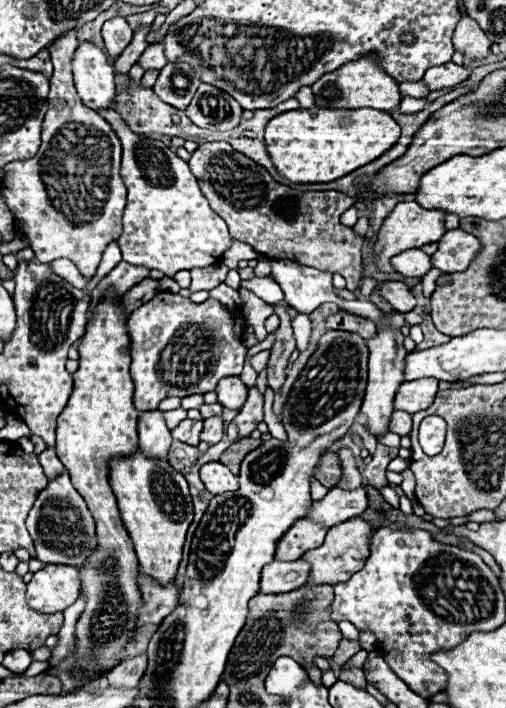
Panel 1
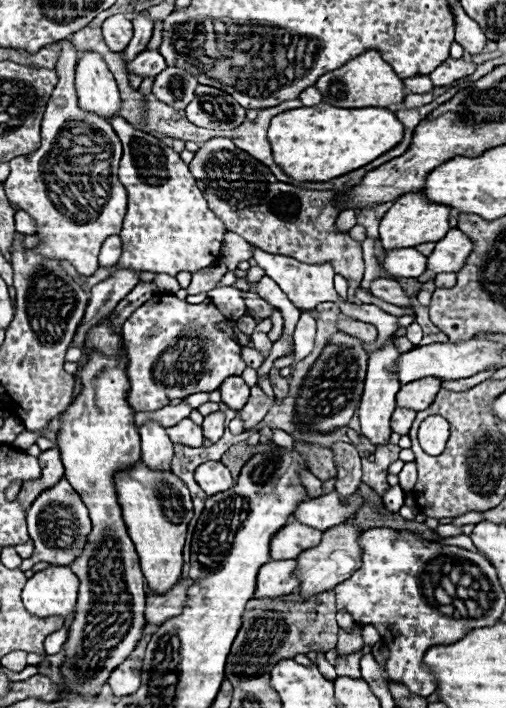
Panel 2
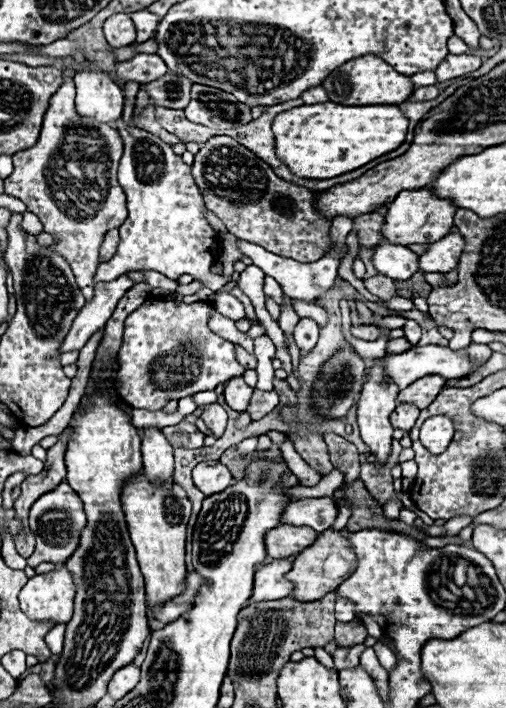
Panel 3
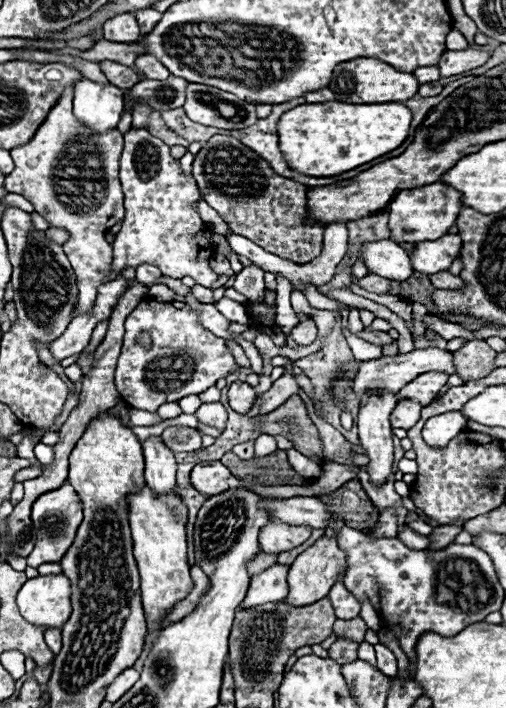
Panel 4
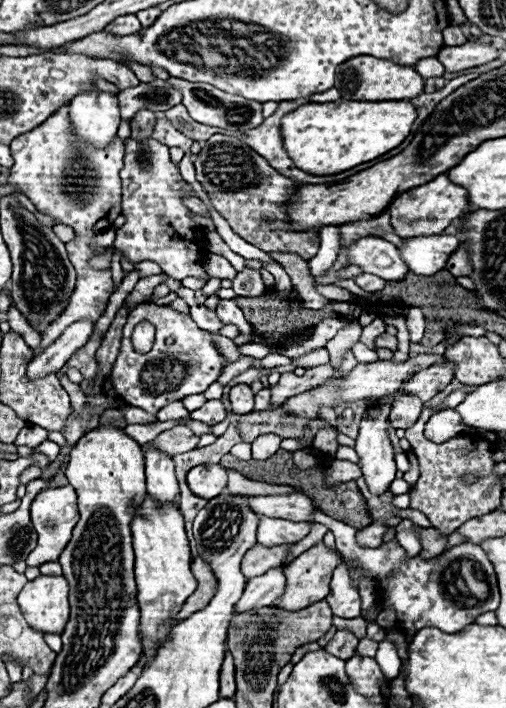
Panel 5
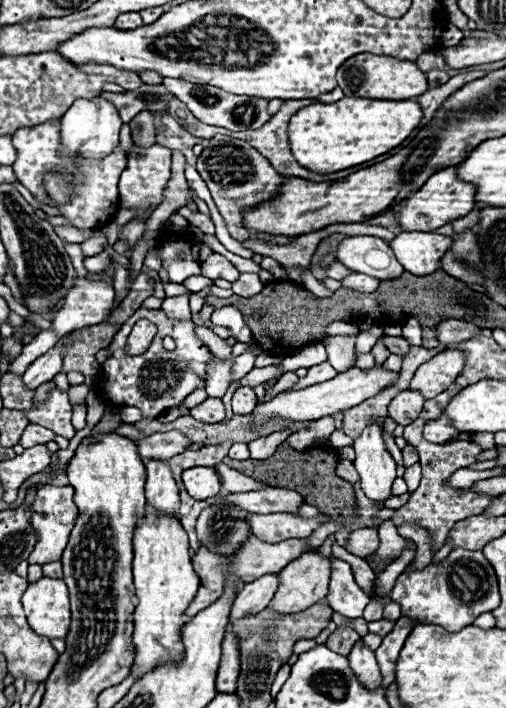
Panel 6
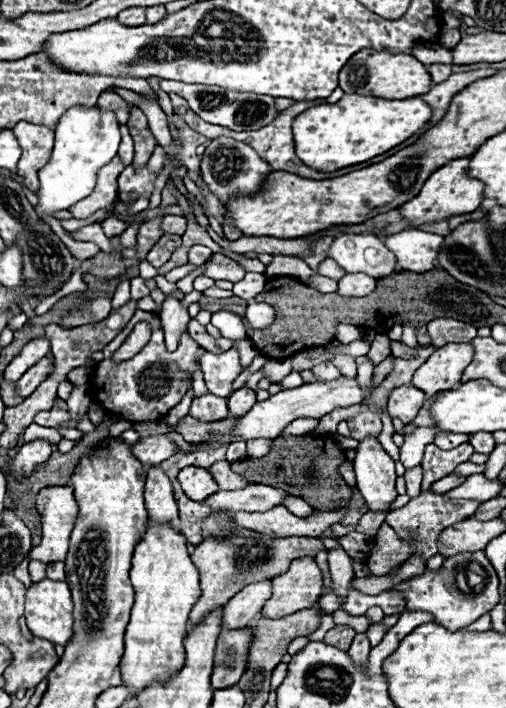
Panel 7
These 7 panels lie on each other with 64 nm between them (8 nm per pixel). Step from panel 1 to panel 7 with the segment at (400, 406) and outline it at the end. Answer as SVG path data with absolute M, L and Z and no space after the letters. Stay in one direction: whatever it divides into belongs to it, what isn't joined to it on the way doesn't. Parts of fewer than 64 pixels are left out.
M446 344L438 348L416 372L412 378L412 386L424 390L424 394L434 396L436 392L444 392L460 382L460 374L464 366L472 360L470 344Z

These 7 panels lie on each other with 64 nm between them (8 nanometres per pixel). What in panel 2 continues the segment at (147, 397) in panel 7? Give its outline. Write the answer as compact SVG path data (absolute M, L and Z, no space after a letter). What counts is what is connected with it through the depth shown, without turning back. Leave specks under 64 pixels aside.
M158 292L152 300L144 302L122 326L124 336L124 350L128 356L128 378L130 378L130 394L128 402L136 412L154 412L160 410L166 402L172 398L186 398L196 392L212 392L224 382L224 378L232 374L242 374L246 368L242 360L242 346L234 342L226 332L218 328L218 324L226 320L226 316L214 306L210 298L206 298L200 304L188 304L186 300L180 300L172 294Z

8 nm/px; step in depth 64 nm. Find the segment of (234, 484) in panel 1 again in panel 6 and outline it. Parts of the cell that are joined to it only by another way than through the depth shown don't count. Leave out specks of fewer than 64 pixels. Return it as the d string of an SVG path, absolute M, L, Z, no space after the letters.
M212 466L188 468L182 474L182 482L184 482L188 494L196 500L206 500L206 498L216 496L222 486L222 478L216 472L216 468L212 468Z

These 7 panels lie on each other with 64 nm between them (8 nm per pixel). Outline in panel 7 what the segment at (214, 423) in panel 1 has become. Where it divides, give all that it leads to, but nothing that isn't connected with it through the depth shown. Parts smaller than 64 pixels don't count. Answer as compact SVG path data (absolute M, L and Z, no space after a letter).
M204 394L200 398L196 398L192 402L190 408L190 416L200 420L200 422L216 422L216 420L224 420L228 416L228 406L226 406L226 398L218 398L214 394Z

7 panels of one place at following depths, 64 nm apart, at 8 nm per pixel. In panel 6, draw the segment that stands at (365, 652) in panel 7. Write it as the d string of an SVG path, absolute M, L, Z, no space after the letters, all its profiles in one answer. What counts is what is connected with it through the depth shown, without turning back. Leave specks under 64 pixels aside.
M360 640L360 646L352 648L348 662L350 662L350 668L356 676L356 680L362 686L366 686L368 690L376 690L380 686L380 670L378 670L376 658L368 648L364 648L362 640Z

